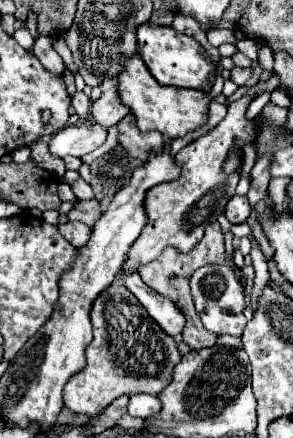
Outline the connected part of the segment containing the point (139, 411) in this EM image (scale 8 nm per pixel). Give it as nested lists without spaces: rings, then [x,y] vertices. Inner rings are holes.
[[[131,395],[127,405],[127,413],[141,419],[153,417],[159,411],[161,411],[161,401],[159,397],[153,397],[153,395]]]

